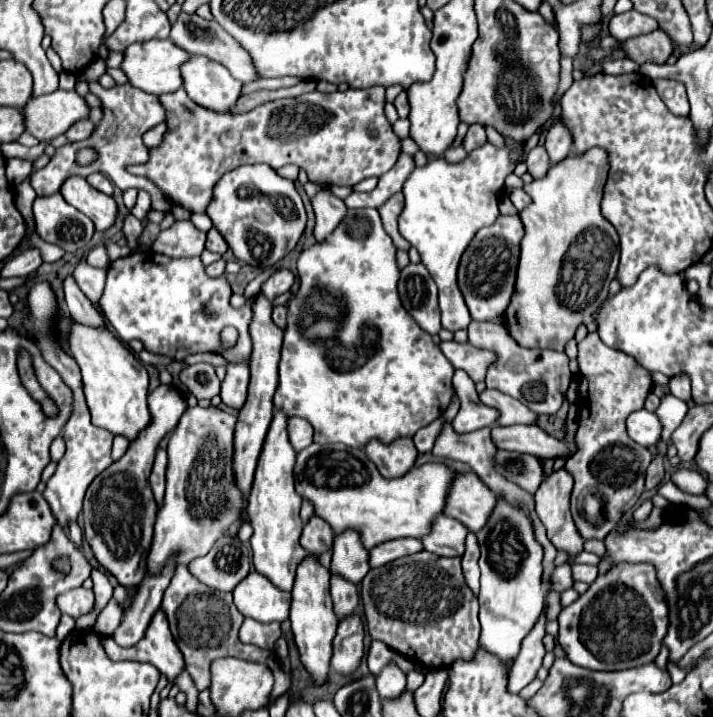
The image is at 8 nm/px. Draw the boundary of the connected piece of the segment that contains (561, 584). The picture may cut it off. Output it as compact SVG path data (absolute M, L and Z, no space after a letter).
M563 563L557 567L557 579L553 579L553 589L555 591L565 591L569 587L573 587L573 575L571 575L571 565Z

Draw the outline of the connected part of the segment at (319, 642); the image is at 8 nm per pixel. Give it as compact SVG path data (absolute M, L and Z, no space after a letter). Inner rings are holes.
M307 553L299 567L297 567L297 577L295 577L295 587L293 587L293 601L291 601L291 629L295 635L295 643L301 653L301 661L309 675L315 679L317 685L321 685L327 679L329 673L329 659L331 659L331 641L335 637L337 629L337 615L333 613L333 603L329 595L329 579L331 573L319 563L319 557L313 553Z

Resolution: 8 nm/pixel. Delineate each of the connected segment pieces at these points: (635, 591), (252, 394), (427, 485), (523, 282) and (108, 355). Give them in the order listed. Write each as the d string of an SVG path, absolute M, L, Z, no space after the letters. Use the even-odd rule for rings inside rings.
M647 563L613 565L611 571L599 575L597 583L593 583L573 605L563 607L557 641L573 665L613 671L653 661L661 649L667 627L667 607L653 567Z
M257 293L249 299L253 307L253 319L249 325L249 335L253 341L253 353L249 359L249 369L251 369L251 381L249 381L249 395L245 407L239 411L237 427L235 427L235 459L233 467L237 471L237 485L245 495L249 495L251 483L253 483L253 473L263 449L263 441L267 437L271 419L273 419L273 393L277 389L277 365L279 365L279 355L281 355L281 345L283 345L283 329L279 329L273 319L273 303L265 299L263 293Z
M313 443L297 455L295 487L301 497L307 497L315 505L315 515L323 517L333 533L341 533L351 527L361 531L361 539L367 549L385 541L429 535L433 519L439 517L447 505L451 483L457 471L443 463L425 463L413 467L409 475L401 479L385 479L367 459L365 451L345 447L341 443L321 447Z
M593 147L579 157L569 155L569 159L551 165L549 173L543 179L523 185L525 193L531 197L531 205L519 213L525 227L525 237L521 239L521 255L517 265L513 297L503 313L503 325L507 327L507 331L511 331L513 339L521 347L563 351L565 345L575 337L575 331L585 321L585 317L591 317L609 295L609 283L615 279L619 265L619 235L613 229L613 225L601 215L599 209L603 197L603 185L607 181L607 171L609 163L605 151ZM587 295L589 295L589 307L585 307Z
M73 321L69 333L69 347L83 375L85 397L93 415L93 423L105 427L113 435L125 435L127 439L135 439L137 433L151 421L147 409L149 377L145 367L139 365L135 355L121 339L111 333L109 327L89 327Z

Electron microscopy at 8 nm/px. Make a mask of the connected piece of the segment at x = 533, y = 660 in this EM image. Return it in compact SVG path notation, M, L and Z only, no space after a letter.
M545 611L541 613L541 617L537 619L535 627L531 629L531 633L523 639L521 651L515 659L515 665L511 669L509 675L509 693L519 693L525 685L529 685L535 677L537 677L537 669L541 667L543 655L545 655L545 645L543 645L543 637L545 633L545 625L549 623Z

